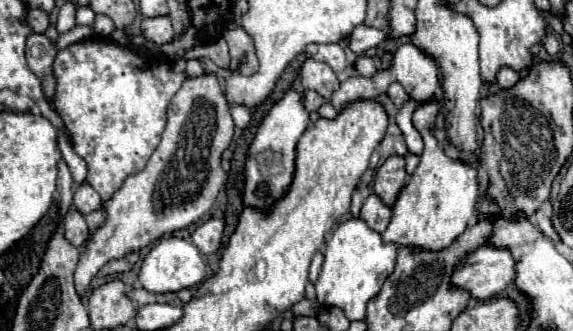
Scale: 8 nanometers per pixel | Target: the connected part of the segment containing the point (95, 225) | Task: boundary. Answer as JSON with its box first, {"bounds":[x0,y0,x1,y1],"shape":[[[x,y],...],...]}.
{"bounds":[85,207,107,237],"shape":[[[101,207],[101,209],[97,209],[97,211],[93,211],[93,213],[89,213],[87,217],[85,217],[85,221],[89,221],[89,237],[107,221],[107,213],[105,213],[105,207]]]}

